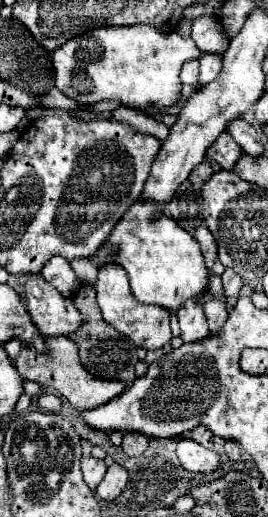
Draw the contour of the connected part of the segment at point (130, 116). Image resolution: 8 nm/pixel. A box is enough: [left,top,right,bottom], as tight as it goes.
[113,107,169,141]

